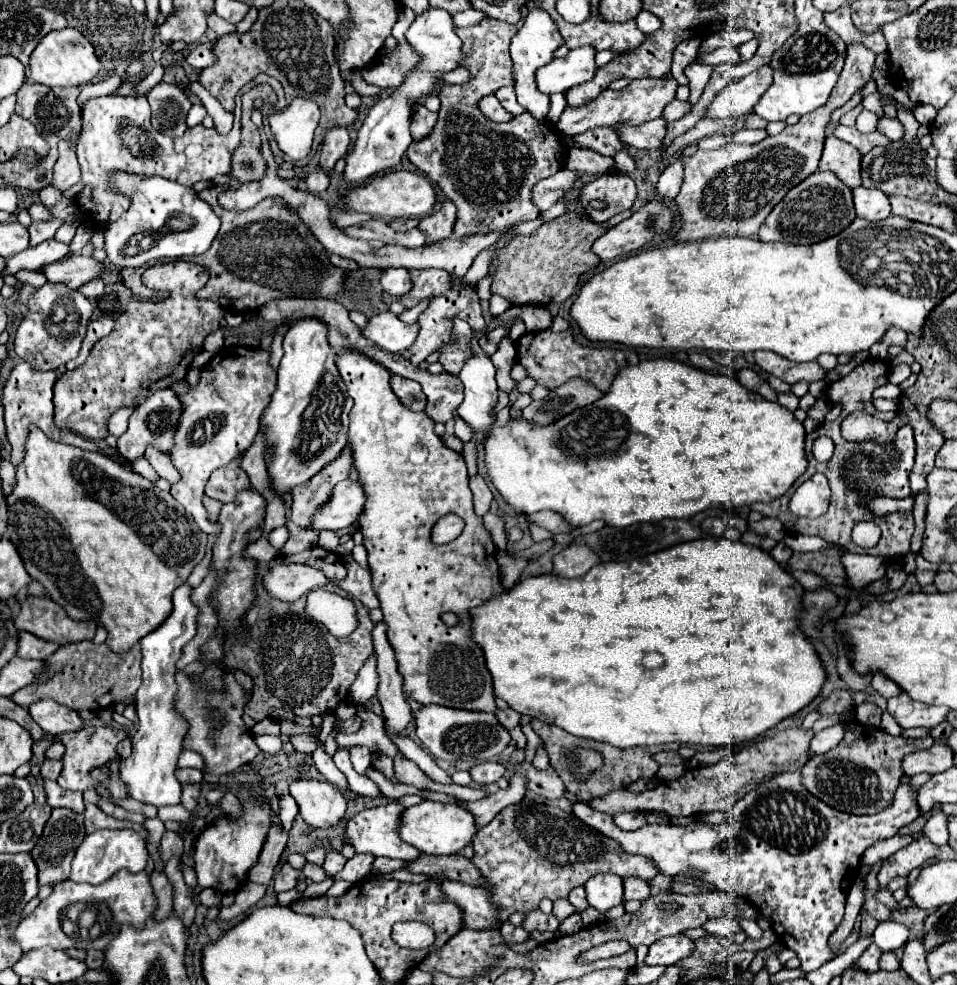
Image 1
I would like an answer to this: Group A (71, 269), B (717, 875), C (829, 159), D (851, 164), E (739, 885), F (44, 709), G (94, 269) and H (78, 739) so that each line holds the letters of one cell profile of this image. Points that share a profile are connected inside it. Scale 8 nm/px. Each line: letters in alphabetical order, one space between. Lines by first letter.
A G
B E
C D
F
H

